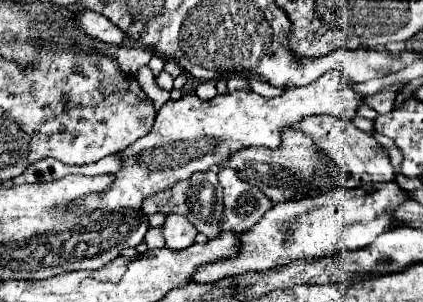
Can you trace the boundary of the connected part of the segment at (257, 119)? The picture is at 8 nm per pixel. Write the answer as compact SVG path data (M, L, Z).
M328 71L314 83L306 87L290 87L280 97L272 99L252 91L216 95L208 101L202 101L198 95L182 95L178 101L170 99L158 111L152 131L118 153L122 167L114 173L112 187L108 187L104 195L86 195L84 199L64 207L74 211L138 211L148 195L170 189L174 183L188 179L196 171L218 167L230 157L230 153L242 147L278 147L282 129L308 115L330 113L352 119L362 97L354 91L342 89L340 83L342 75L338 71Z

